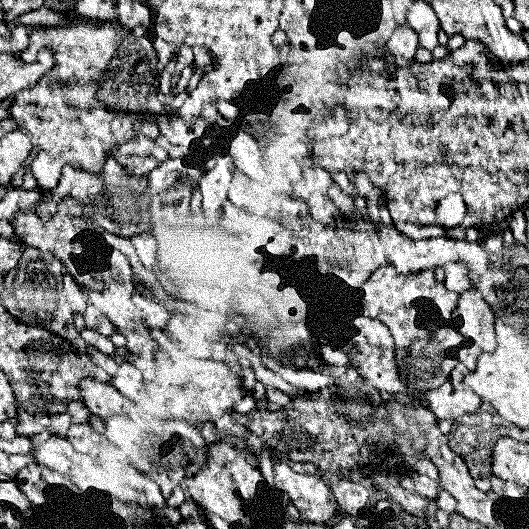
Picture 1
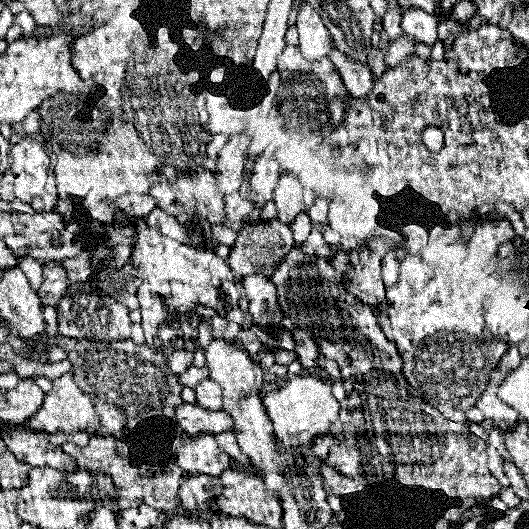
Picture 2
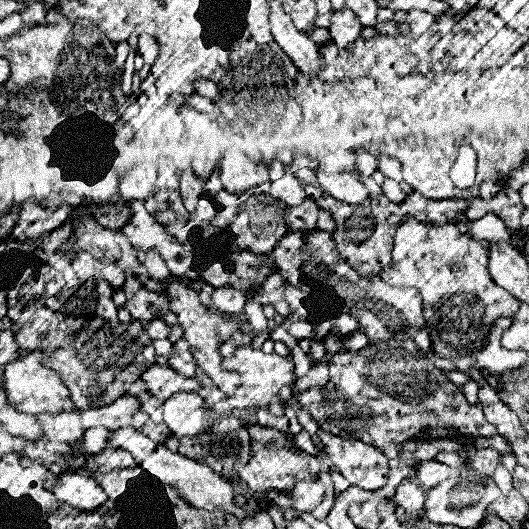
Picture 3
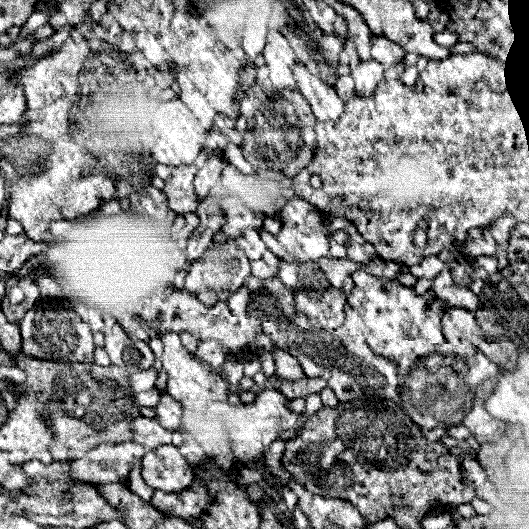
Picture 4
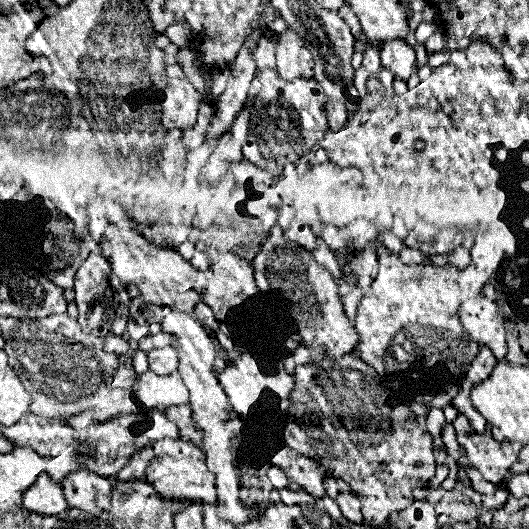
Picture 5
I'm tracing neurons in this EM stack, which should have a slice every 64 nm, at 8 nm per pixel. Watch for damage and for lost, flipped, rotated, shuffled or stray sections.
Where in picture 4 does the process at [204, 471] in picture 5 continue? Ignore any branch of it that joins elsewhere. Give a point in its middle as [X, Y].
[232, 515]

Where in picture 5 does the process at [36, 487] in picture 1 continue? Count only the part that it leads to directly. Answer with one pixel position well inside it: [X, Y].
[85, 490]

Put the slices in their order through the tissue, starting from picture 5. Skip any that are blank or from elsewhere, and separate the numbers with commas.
5, 2, 4, 3, 1

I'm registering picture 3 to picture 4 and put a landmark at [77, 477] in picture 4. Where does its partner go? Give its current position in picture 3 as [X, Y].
[101, 427]

